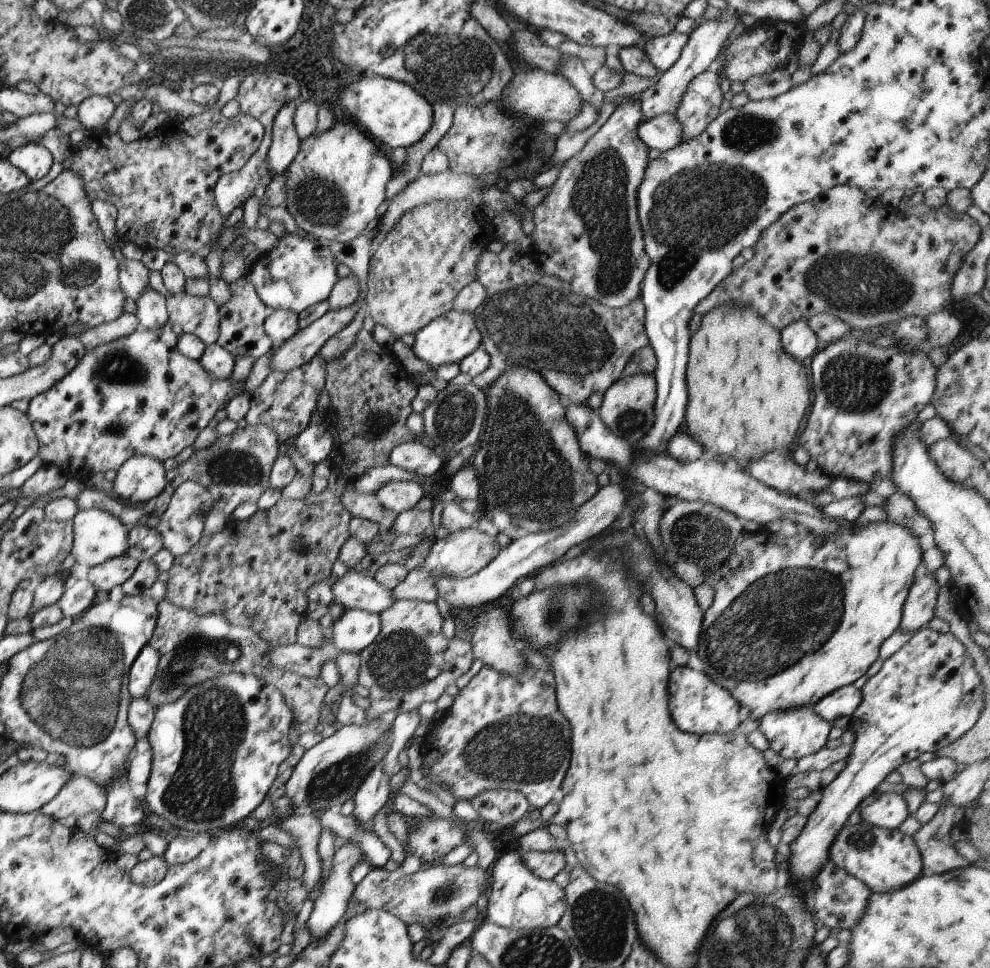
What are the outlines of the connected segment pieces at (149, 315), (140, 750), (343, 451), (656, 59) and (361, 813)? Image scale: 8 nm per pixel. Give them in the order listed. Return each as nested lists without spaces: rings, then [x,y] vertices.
[[[151,287],[143,290],[141,298],[135,301],[134,315],[137,317],[139,326],[147,330],[163,328],[168,321],[164,296],[157,293]]]
[[[146,736],[136,740],[126,768],[127,786],[141,800],[146,791],[146,782],[150,775],[151,750]]]
[[[363,328],[356,334],[356,342],[343,356],[325,365],[325,372],[324,389],[329,397],[325,423],[332,432],[332,448],[326,458],[337,474],[352,481],[367,468],[389,464],[389,453],[393,448],[414,440],[413,432],[405,426],[405,422],[412,412],[410,402],[417,386],[399,366],[392,351],[373,341],[371,333]]]
[[[672,30],[664,35],[651,37],[651,40],[647,40],[642,46],[643,54],[662,72],[676,61],[681,45],[687,42],[687,36]]]
[[[377,764],[377,766],[373,766],[373,770],[363,778],[363,782],[359,784],[359,788],[357,788],[352,795],[353,804],[355,804],[352,812],[353,818],[359,822],[359,828],[361,828],[361,830],[371,830],[371,826],[373,826],[373,816],[375,816],[377,810],[387,802],[389,792],[391,792],[391,790],[388,777],[385,776],[382,765]]]

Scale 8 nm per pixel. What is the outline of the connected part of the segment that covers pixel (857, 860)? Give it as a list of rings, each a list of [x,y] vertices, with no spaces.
[[[859,821],[854,825],[843,825],[831,842],[828,859],[849,876],[861,880],[870,893],[895,892],[922,875],[919,850],[911,836],[904,835],[897,828],[887,830]]]

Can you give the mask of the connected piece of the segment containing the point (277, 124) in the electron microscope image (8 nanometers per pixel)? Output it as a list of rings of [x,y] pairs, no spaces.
[[[289,102],[279,108],[273,120],[271,144],[269,145],[265,166],[270,178],[279,176],[287,170],[299,150],[299,139],[292,122],[297,102]]]

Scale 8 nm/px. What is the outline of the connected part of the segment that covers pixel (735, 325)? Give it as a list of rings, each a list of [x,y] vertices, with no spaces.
[[[718,304],[711,308],[707,313],[703,313],[703,318],[699,322],[699,328],[693,332],[691,340],[689,340],[689,358],[687,358],[687,366],[685,370],[685,382],[687,387],[687,402],[684,412],[683,429],[687,431],[701,446],[705,455],[712,458],[722,456],[722,463],[727,460],[734,460],[739,465],[747,464],[751,460],[759,460],[763,454],[767,452],[789,452],[791,443],[795,441],[795,434],[798,436],[798,430],[801,427],[803,416],[807,412],[809,406],[809,386],[807,386],[807,376],[805,376],[805,368],[802,363],[789,358],[779,344],[780,331],[775,330],[749,308],[737,308],[737,306],[723,307]]]

